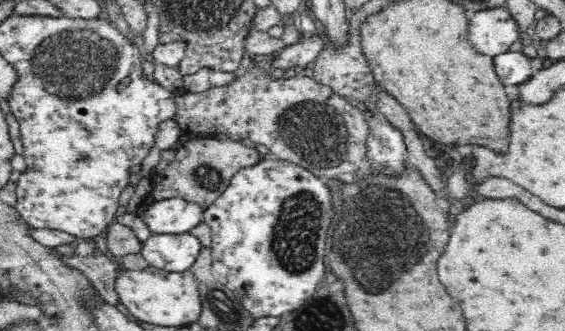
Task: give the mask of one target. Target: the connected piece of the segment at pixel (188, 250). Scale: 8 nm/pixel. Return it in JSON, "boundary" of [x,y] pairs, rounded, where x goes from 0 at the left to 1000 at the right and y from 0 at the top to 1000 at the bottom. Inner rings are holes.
{"boundary":[[[336,701],[326,707],[271,704],[255,728],[251,767],[271,810],[313,822],[335,816],[356,749],[352,722]]]}

